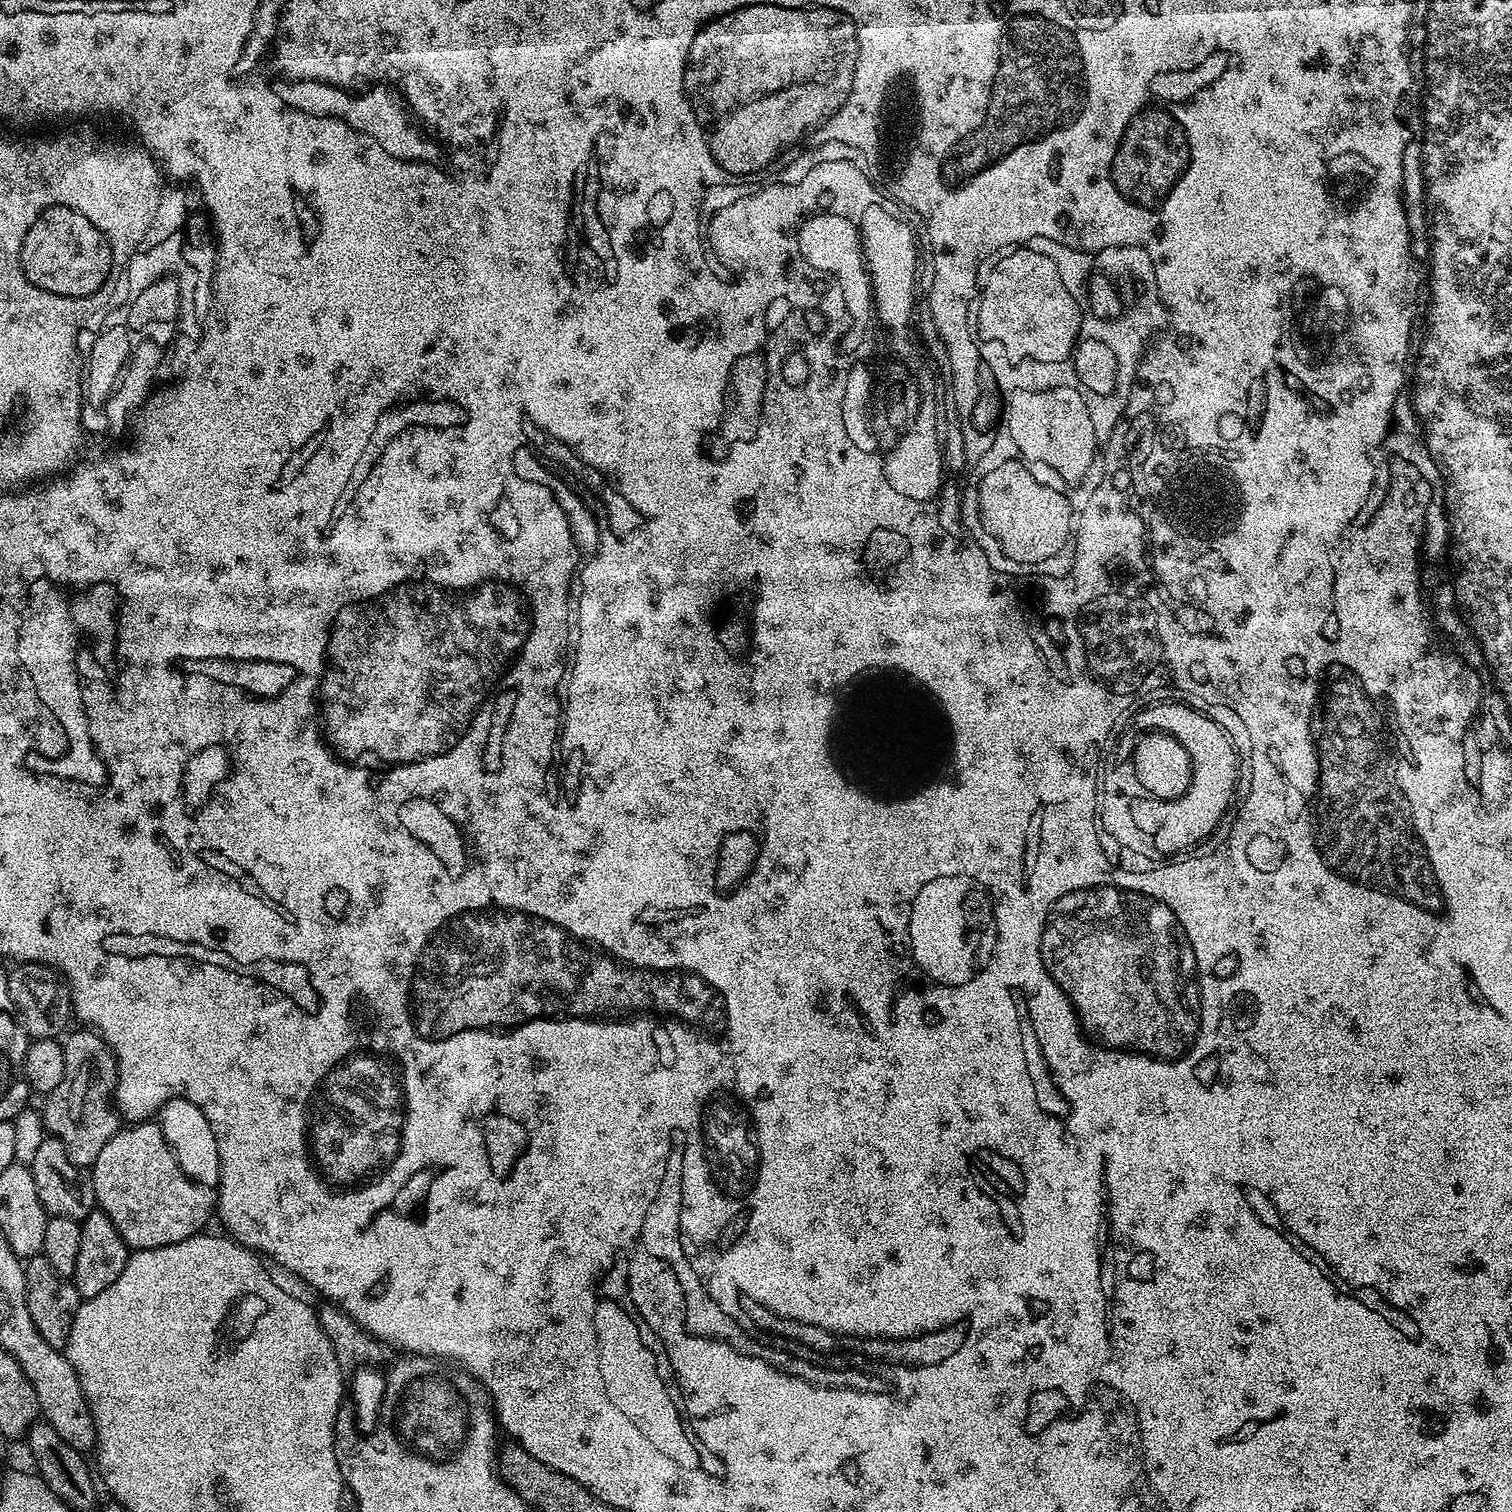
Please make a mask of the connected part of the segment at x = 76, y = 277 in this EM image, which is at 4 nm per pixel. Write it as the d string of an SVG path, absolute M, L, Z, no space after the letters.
M44 204L44 208L28 220L28 228L24 228L24 236L20 236L16 272L20 272L20 280L24 280L28 288L36 288L36 292L44 292L44 296L56 296L56 300L96 300L104 288L112 288L123 274L117 265L123 255L112 248L108 228L100 228L84 208L76 208L76 204Z

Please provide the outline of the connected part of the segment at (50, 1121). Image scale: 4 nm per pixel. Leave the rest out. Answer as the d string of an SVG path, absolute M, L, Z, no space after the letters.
M77 1027L77 1032L69 1031L63 1037L64 1053L66 1054L66 1074L54 1090L43 1097L44 1108L42 1117L45 1133L49 1136L56 1136L66 1146L66 1154L70 1162L76 1165L77 1169L91 1169L92 1164L102 1154L102 1146L110 1142L110 1138L122 1127L122 1117L114 1107L116 1094L116 1055L114 1055L103 1038L93 1032L91 1027Z

